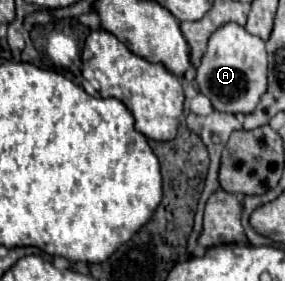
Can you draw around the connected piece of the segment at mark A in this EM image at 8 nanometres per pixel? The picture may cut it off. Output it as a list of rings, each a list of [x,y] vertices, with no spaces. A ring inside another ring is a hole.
[[[225,24],[209,38],[209,48],[197,68],[195,78],[199,92],[211,100],[215,110],[231,114],[249,114],[257,108],[267,88],[267,52],[259,36],[249,34],[239,24]]]

